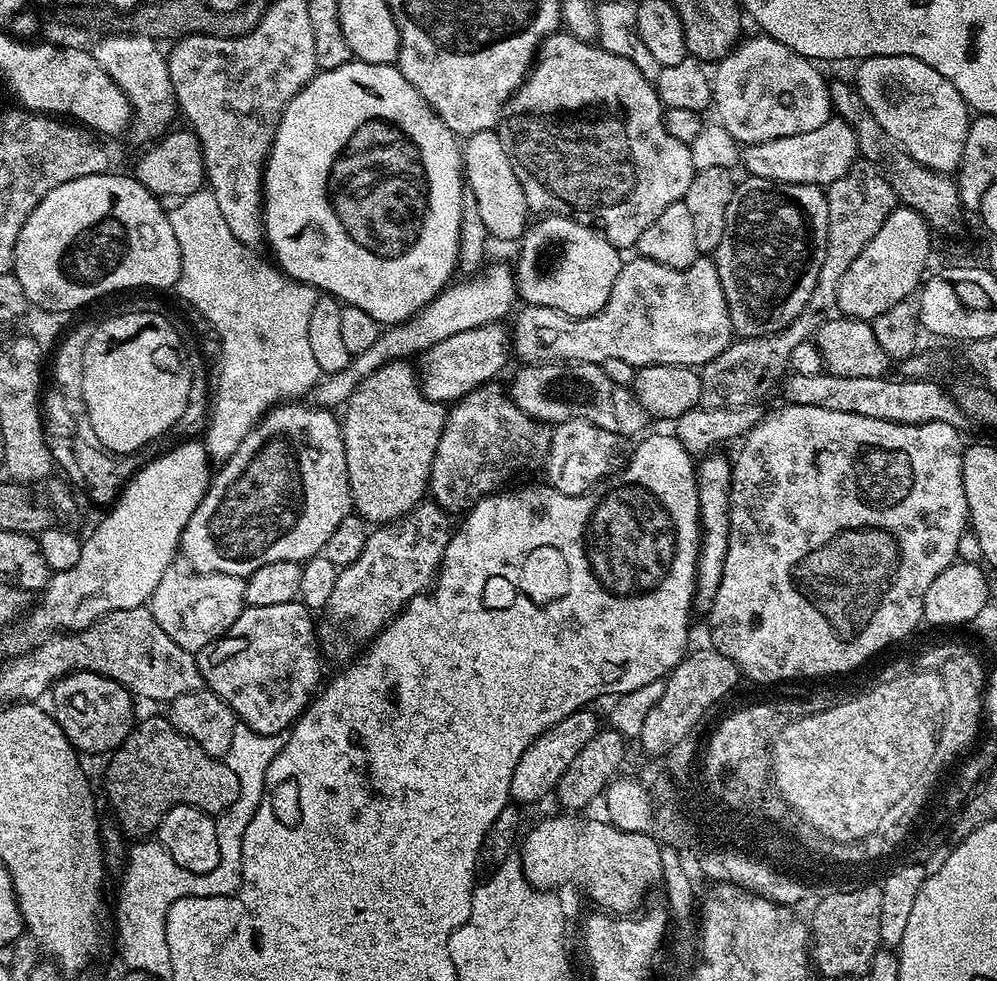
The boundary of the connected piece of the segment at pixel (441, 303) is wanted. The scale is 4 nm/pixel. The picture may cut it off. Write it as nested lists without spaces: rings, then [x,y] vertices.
[[[511,263],[490,264],[471,278],[464,278],[461,284],[451,283],[409,320],[404,320],[401,324],[387,325],[381,331],[378,342],[374,342],[374,346],[369,346],[367,350],[362,350],[362,354],[352,357],[346,370],[327,373],[314,389],[315,407],[339,409],[348,403],[348,399],[356,392],[356,387],[367,376],[374,374],[374,370],[378,370],[388,361],[419,357],[430,346],[451,338],[453,334],[462,334],[462,330],[474,330],[478,326],[503,321],[503,316],[508,311],[513,311],[512,303],[517,303],[518,300],[516,274]]]

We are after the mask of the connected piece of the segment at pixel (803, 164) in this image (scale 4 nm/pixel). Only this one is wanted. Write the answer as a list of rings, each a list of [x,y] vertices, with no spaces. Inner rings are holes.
[[[833,118],[817,130],[806,131],[804,134],[777,136],[764,143],[745,145],[740,162],[749,175],[763,180],[827,188],[838,178],[842,178],[842,174],[849,172],[859,156],[858,138],[854,130],[850,130],[846,121]]]

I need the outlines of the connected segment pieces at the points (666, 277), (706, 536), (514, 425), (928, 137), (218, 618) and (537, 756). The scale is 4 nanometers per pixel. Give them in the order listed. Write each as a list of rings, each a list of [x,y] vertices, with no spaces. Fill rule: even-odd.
[[[635,258],[636,260],[625,259],[620,265],[620,273],[618,278],[614,278],[614,290],[610,290],[610,298],[606,302],[606,306],[602,306],[602,310],[598,310],[598,314],[593,316],[567,316],[562,314],[562,310],[554,310],[546,306],[534,306],[533,304],[521,307],[521,312],[515,313],[516,325],[510,328],[510,348],[520,362],[524,364],[547,364],[549,362],[567,362],[569,364],[598,364],[603,366],[606,358],[622,358],[622,362],[630,362],[635,369],[644,368],[647,364],[682,364],[686,368],[696,368],[702,366],[706,362],[710,362],[714,358],[718,358],[718,354],[722,354],[722,350],[726,350],[728,345],[734,339],[732,323],[730,322],[730,310],[726,302],[726,294],[722,290],[722,282],[718,278],[718,270],[715,263],[708,258],[697,258],[688,268],[671,268],[670,266],[662,266],[653,260],[645,260],[643,258]]]
[[[708,454],[699,461],[696,470],[698,506],[700,507],[700,557],[696,559],[695,607],[707,610],[712,607],[718,582],[722,582],[722,566],[726,562],[728,527],[730,526],[730,486],[732,485],[732,460],[729,457]]]
[[[496,382],[484,384],[447,409],[448,420],[444,423],[442,438],[438,438],[438,450],[428,475],[428,492],[434,503],[449,514],[466,514],[482,497],[507,489],[511,480],[539,468],[541,471],[548,463],[552,428],[524,413],[498,385]]]
[[[871,56],[859,61],[855,68],[856,93],[866,102],[866,110],[878,118],[878,126],[922,166],[935,172],[955,173],[966,142],[970,109],[962,94],[954,90],[954,82],[913,56]]]
[[[173,562],[162,574],[162,582],[154,590],[150,607],[158,626],[174,638],[182,650],[198,654],[202,649],[216,643],[246,607],[244,595],[245,577],[231,576],[221,572],[196,572],[184,562]]]
[[[581,710],[562,718],[562,722],[550,726],[550,730],[538,734],[534,738],[534,742],[530,742],[530,746],[526,746],[522,758],[518,758],[518,766],[514,766],[514,778],[510,778],[510,797],[517,805],[532,804],[535,800],[542,799],[543,796],[551,797],[555,793],[562,774],[566,774],[566,766],[570,766],[570,762],[574,762],[574,758],[578,758],[578,750],[582,750],[582,746],[586,742],[590,742],[590,738],[594,738],[594,734],[598,730],[595,714],[588,711],[592,710]]]

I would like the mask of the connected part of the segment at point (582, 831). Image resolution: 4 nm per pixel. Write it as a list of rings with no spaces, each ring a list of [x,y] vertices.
[[[560,814],[540,820],[523,837],[518,848],[518,859],[524,867],[524,876],[534,888],[560,890],[563,884],[580,883],[588,891],[597,909],[626,916],[637,911],[648,892],[648,884],[659,885],[663,874],[661,845],[648,832],[627,832],[609,823],[607,819],[579,820],[576,814]]]

